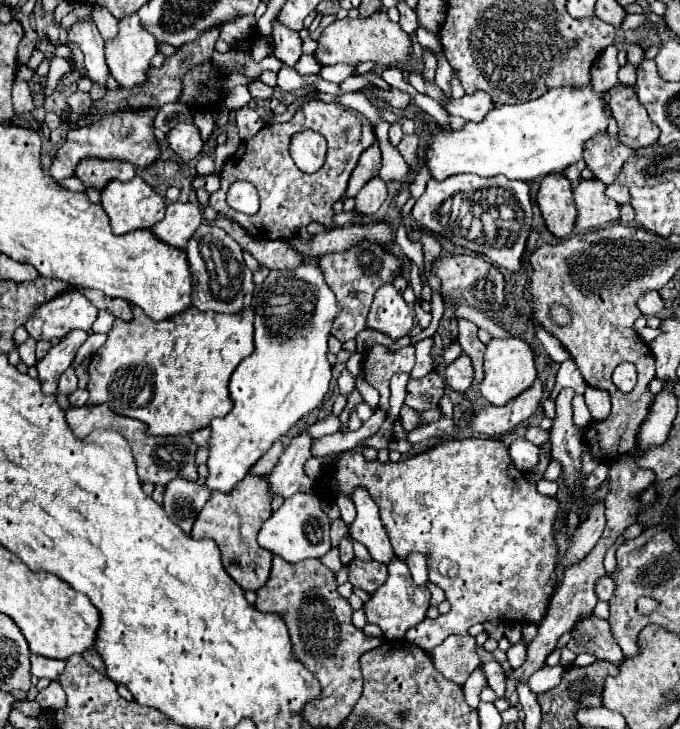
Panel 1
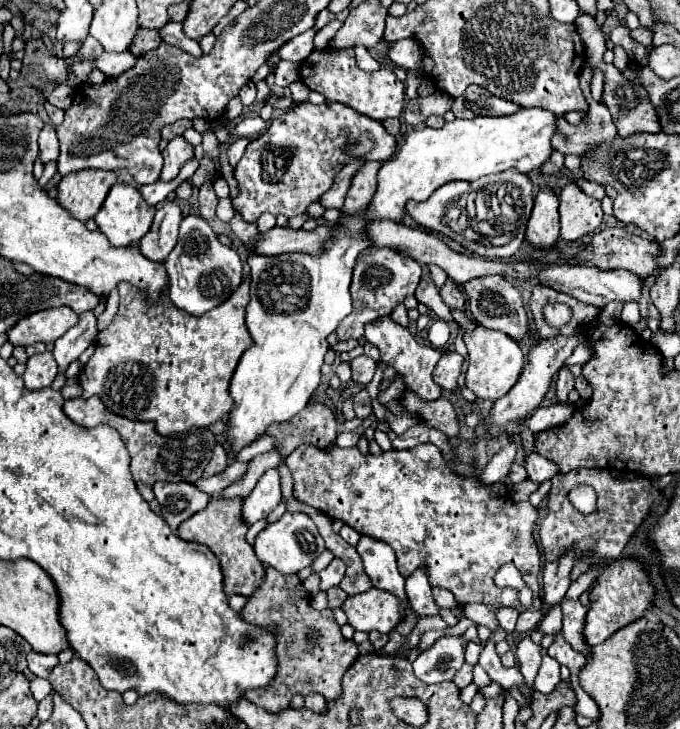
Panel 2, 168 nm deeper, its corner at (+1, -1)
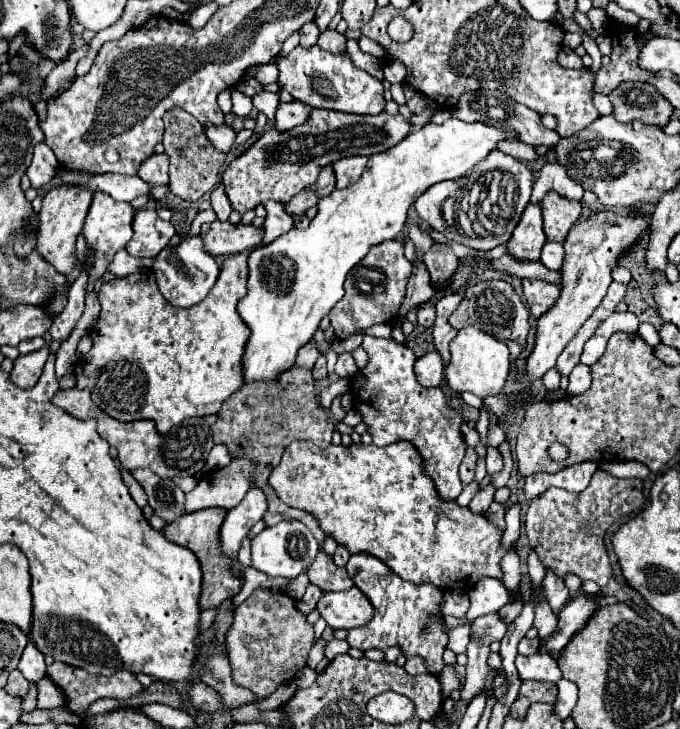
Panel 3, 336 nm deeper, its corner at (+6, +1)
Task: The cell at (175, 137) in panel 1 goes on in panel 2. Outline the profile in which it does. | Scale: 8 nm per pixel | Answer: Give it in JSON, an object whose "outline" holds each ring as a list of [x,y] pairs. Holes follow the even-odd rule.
{"outline":[[[175,136],[173,140],[169,140],[169,146],[163,150],[165,166],[161,172],[161,180],[173,180],[183,168],[183,164],[195,156],[193,150],[195,148],[183,136]]]}

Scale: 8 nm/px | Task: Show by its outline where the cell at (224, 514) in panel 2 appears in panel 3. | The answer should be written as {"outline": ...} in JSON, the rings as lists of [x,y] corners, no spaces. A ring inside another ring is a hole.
{"outline":[[[210,508],[210,510],[202,510],[202,512],[192,512],[192,514],[182,514],[178,520],[170,522],[162,534],[166,540],[190,548],[200,562],[200,570],[202,570],[202,592],[200,592],[200,600],[198,606],[202,606],[200,610],[208,610],[208,608],[216,608],[222,600],[234,598],[240,590],[242,590],[242,580],[236,578],[228,564],[226,564],[226,556],[222,556],[222,552],[218,552],[218,528],[222,524],[226,516],[226,510],[222,508]]]}

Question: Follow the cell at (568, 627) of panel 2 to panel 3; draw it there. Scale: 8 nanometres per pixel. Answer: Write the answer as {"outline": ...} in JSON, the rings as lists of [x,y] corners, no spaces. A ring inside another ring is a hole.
{"outline":[[[546,570],[546,576],[542,580],[542,592],[544,592],[550,608],[554,610],[554,614],[558,610],[562,610],[562,606],[568,602],[568,588],[566,588],[564,580],[560,576],[556,576],[552,570]]]}

